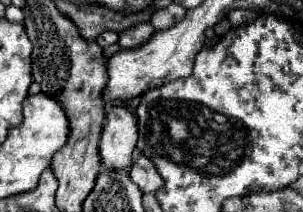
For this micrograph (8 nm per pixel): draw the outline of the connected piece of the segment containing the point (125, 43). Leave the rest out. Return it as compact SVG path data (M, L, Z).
M138 23L126 31L120 33L120 45L122 49L130 49L130 47L136 47L136 45L142 45L156 29L152 29L150 23Z

